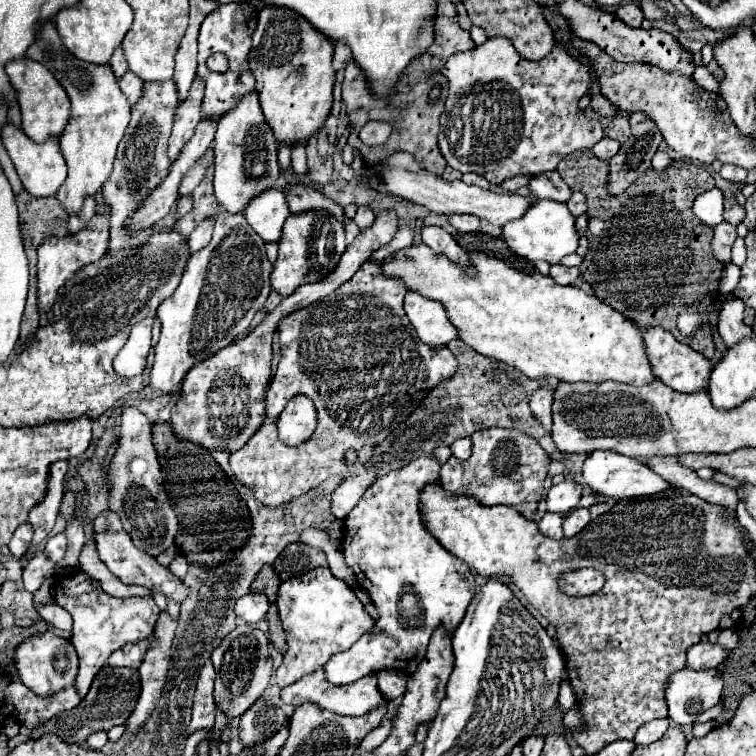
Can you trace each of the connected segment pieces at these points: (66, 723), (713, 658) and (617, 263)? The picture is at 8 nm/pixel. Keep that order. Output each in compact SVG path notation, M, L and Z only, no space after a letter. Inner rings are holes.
M106 666L104 670L100 670L100 674L96 674L96 678L90 686L90 692L86 694L86 698L82 700L80 706L76 706L74 710L58 712L54 718L50 718L44 724L36 726L30 732L30 738L40 738L42 734L52 732L52 734L60 736L64 742L80 744L96 730L110 730L116 724L124 724L126 718L130 716L130 712L134 710L138 694L140 694L140 680L138 680L136 670Z
M698 642L696 646L688 648L686 666L688 666L688 668L694 668L694 670L716 668L724 658L726 658L726 652L724 652L724 648L720 648L718 644Z
M578 150L570 156L566 156L558 164L558 172L564 178L564 182L574 191L586 194L588 198L588 240L590 250L584 256L584 262L580 264L582 278L592 286L594 294L604 300L608 306L636 322L638 326L660 326L676 336L676 340L690 344L690 348L698 350L706 358L714 358L716 348L712 342L712 334L704 334L704 330L696 330L692 336L682 336L676 318L684 310L708 310L708 306L714 306L718 300L718 284L722 278L724 264L720 264L712 252L710 252L710 240L712 230L704 224L700 224L692 214L692 202L698 194L714 188L712 174L686 160L672 162L664 172L656 172L648 168L642 178L636 180L636 184L630 184L620 196L608 194L608 162L598 160L592 150ZM628 304L652 304L652 308L638 310L630 308Z

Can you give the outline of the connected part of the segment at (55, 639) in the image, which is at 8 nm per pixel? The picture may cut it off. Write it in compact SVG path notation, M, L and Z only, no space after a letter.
M52 632L36 634L22 642L16 650L16 668L20 672L20 680L36 694L42 698L52 696L54 692L60 692L64 686L72 686L78 674L78 656L70 640L56 636Z

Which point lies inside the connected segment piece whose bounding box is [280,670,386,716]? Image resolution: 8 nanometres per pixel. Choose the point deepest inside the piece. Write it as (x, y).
(357, 699)

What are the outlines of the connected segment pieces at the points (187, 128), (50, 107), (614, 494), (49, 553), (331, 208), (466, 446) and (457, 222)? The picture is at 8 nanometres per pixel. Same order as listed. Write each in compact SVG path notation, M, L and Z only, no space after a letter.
M194 78L188 98L178 104L174 114L174 128L168 144L170 160L176 160L180 156L180 150L184 150L184 146L188 144L188 140L196 130L196 124L202 120L200 116L202 96L204 96L204 82L200 78Z
M30 58L8 62L6 74L10 78L10 84L18 92L18 106L22 112L22 130L28 138L34 142L46 142L50 138L60 138L64 124L68 124L70 118L70 100L64 88L58 84L58 80L52 76L50 70L46 70L40 62L34 62Z
M596 450L592 452L582 466L582 476L584 482L596 492L602 494L606 498L638 498L638 496L652 496L658 492L664 492L668 488L672 488L668 482L664 482L658 474L652 474L652 470L648 466L644 466L642 462L616 454L616 452L608 452L608 450Z
M54 534L48 538L48 542L44 546L44 554L50 562L60 562L60 558L64 556L64 548L66 548L66 536Z
M294 182L290 184L288 192L286 192L286 200L288 200L288 206L290 206L290 212L292 214L302 214L302 212L314 212L314 210L324 210L332 216L336 216L338 222L346 224L346 216L342 212L342 208L328 200L322 192L314 190L314 188L306 188L306 186L296 186L294 188Z
M464 438L464 440L456 440L456 442L452 442L452 454L456 456L456 458L460 458L460 460L466 460L468 456L470 456L470 450L472 450L472 442L470 442L470 438Z
M450 214L450 222L452 222L452 226L454 226L460 234L468 234L468 232L478 232L478 230L480 230L480 220L478 220L476 216Z

